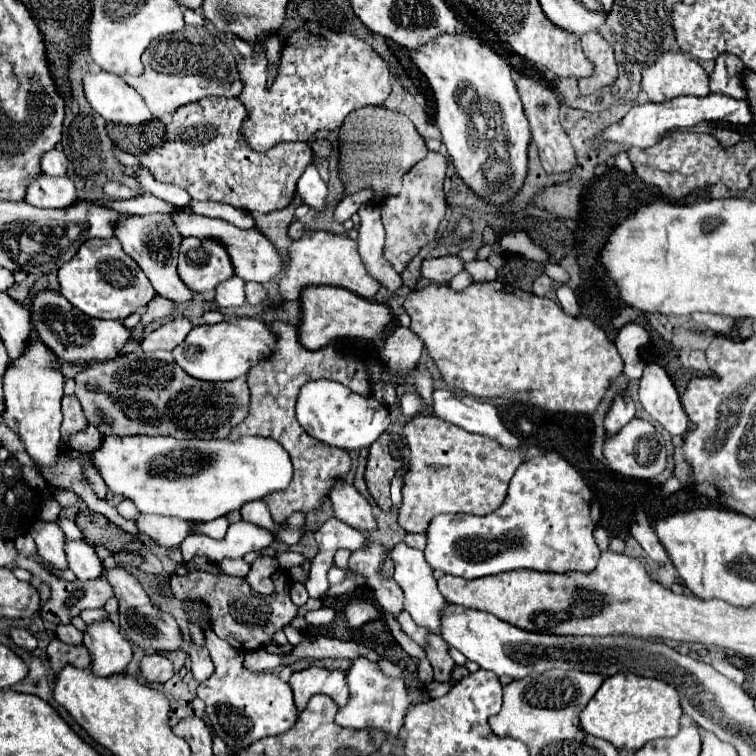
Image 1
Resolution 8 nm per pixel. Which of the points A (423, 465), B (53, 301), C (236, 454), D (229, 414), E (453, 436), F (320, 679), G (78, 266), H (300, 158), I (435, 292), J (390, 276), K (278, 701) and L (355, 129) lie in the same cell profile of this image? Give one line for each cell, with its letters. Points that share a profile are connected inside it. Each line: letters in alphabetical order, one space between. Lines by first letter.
A E
B
C
D
F
G
H
I
J
K
L

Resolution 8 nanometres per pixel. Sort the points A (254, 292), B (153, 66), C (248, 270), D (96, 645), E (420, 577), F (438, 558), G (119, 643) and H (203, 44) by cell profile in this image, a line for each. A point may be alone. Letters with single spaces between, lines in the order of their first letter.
A
B H
C
D G
E
F

